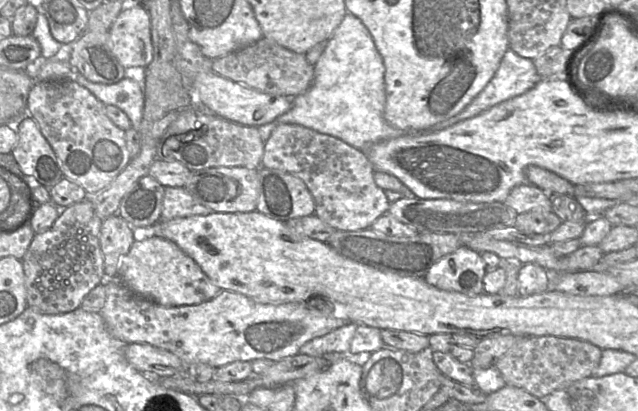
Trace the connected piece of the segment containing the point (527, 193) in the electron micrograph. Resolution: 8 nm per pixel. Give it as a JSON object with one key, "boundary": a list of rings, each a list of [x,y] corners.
{"boundary":[[[528,183],[513,188],[504,203],[518,214],[532,210],[551,210],[549,194]]]}

